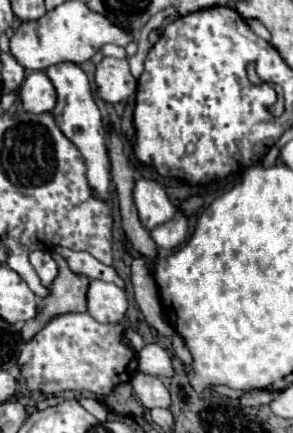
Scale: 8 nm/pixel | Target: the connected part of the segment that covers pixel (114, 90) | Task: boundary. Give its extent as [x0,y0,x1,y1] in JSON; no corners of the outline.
[96,57,136,103]

